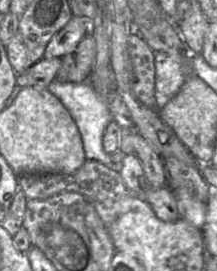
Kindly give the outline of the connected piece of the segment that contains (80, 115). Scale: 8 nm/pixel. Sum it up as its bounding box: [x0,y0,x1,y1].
[47,78,122,172]

